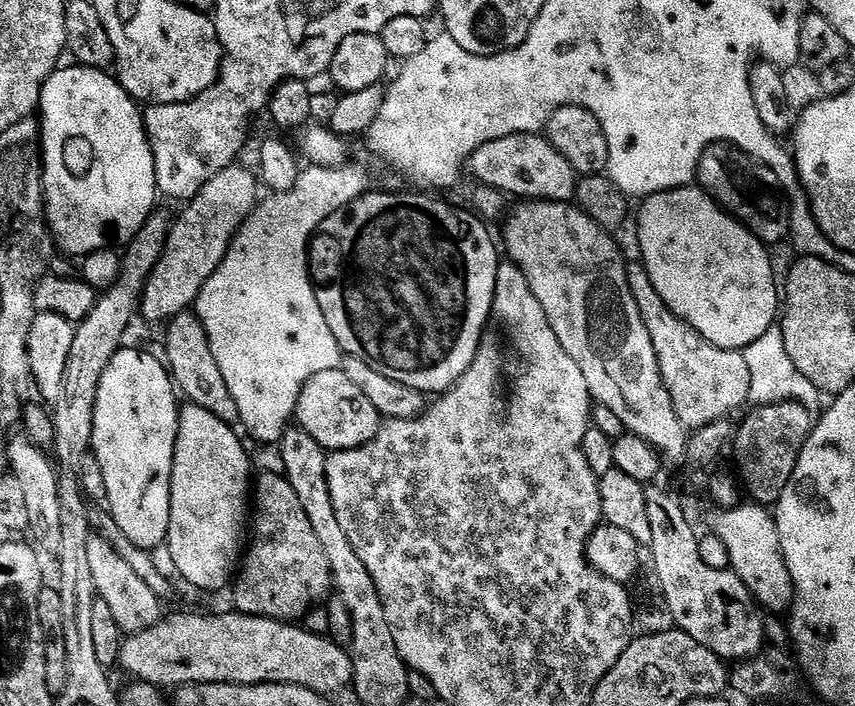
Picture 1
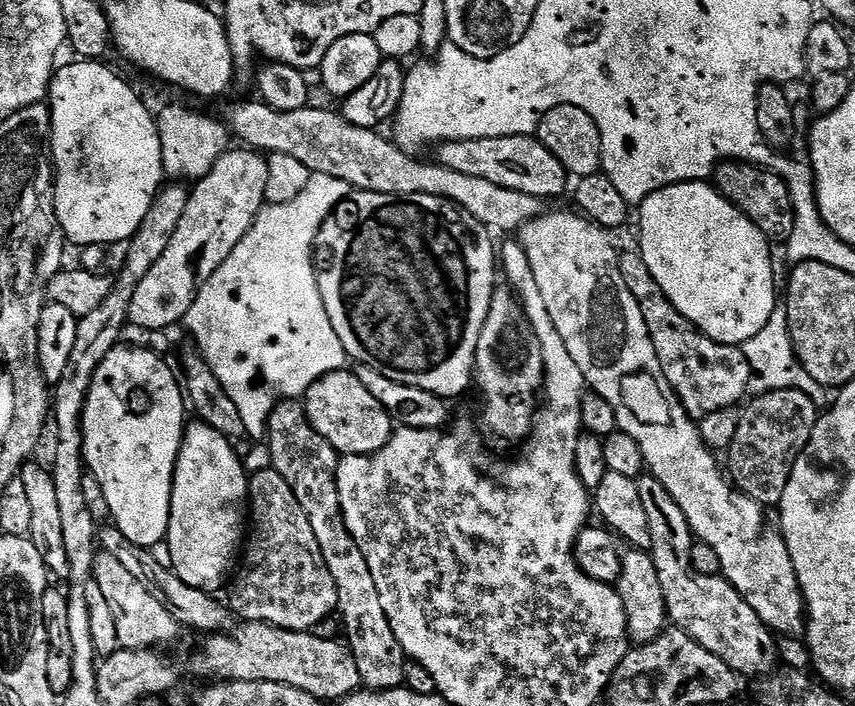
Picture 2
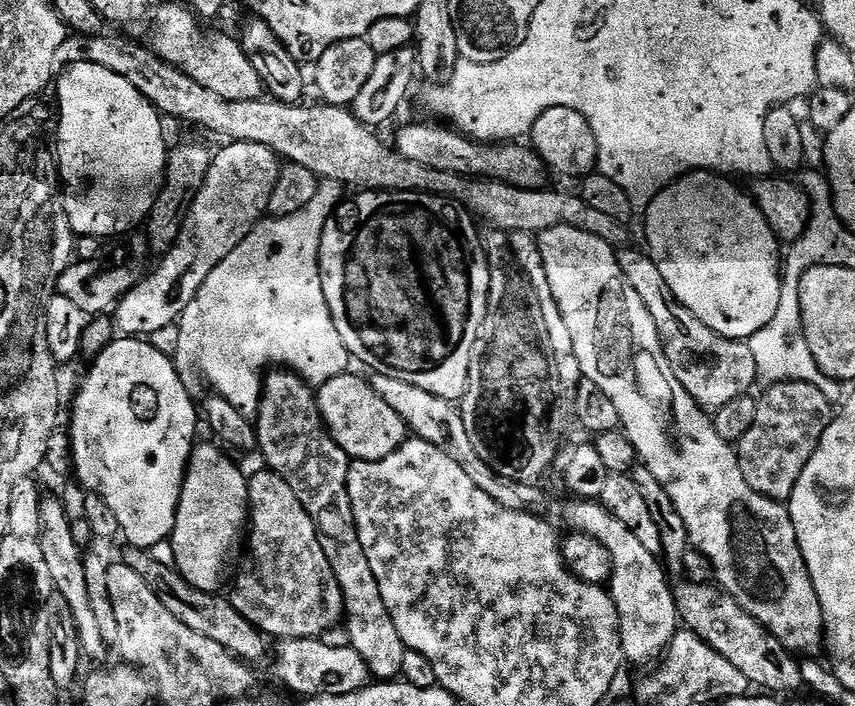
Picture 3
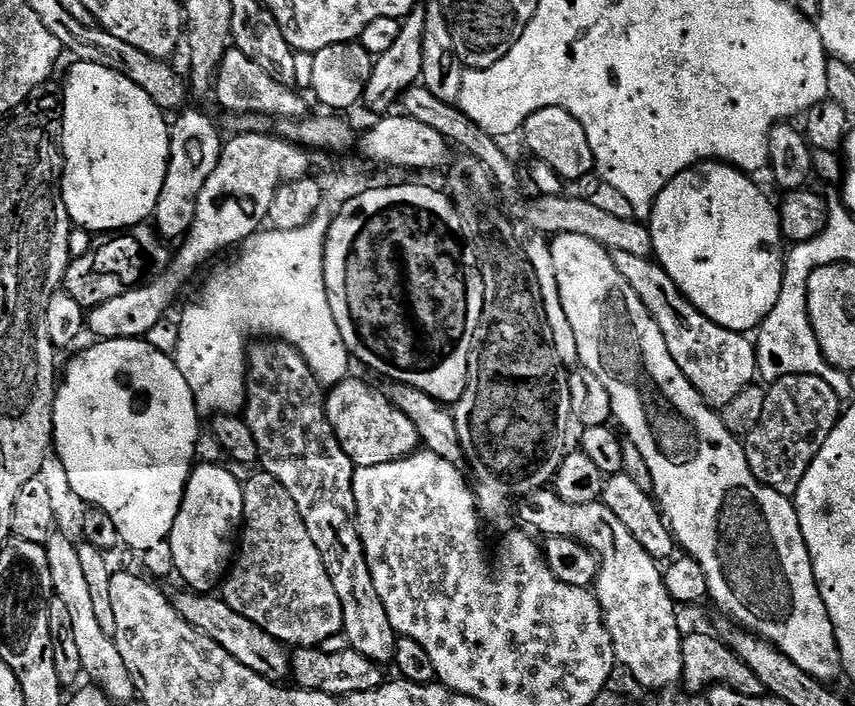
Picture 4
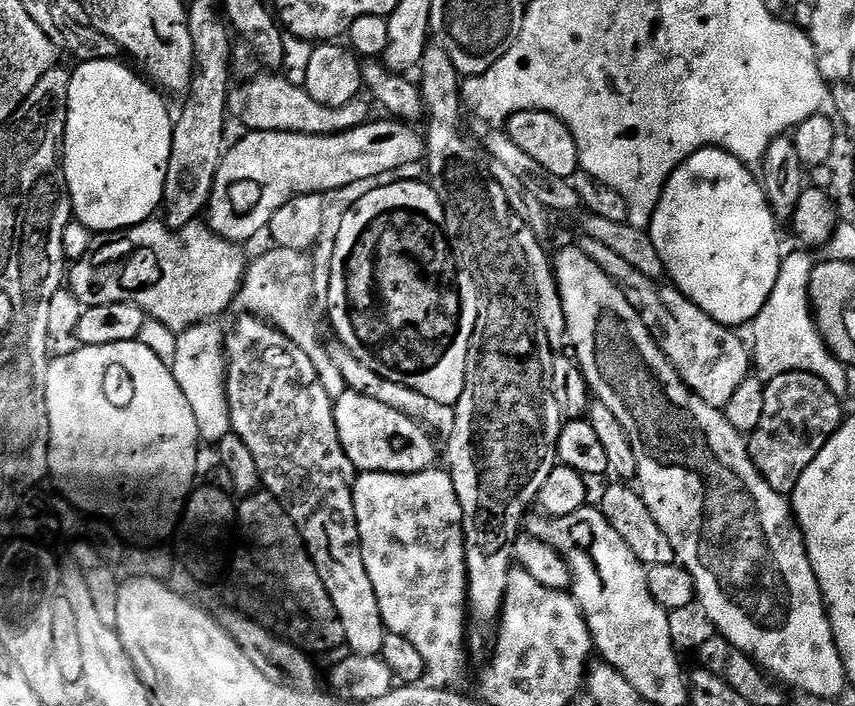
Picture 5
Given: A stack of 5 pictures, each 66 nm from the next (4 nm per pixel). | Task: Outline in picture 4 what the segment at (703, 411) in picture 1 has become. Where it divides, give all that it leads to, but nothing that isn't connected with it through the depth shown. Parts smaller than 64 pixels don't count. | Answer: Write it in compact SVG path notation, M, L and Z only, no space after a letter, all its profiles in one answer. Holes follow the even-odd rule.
M612 253L614 266L618 266L618 274L630 282L634 294L646 306L646 310L654 318L658 330L662 330L662 338L666 338L666 346L670 350L670 358L682 370L684 377L700 392L700 397L710 407L721 409L726 402L742 394L742 390L753 387L758 376L756 366L755 343L743 332L731 332L703 316L685 296L674 286L672 279L664 273L664 269L651 259L634 258L634 254Z

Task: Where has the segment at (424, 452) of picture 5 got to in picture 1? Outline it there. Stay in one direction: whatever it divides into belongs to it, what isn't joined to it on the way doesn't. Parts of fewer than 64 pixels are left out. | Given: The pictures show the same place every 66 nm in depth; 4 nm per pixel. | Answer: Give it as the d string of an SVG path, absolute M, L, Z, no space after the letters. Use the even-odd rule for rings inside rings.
M340 368L322 370L322 374L314 374L306 386L302 386L302 394L296 403L295 423L314 442L318 442L329 453L341 452L369 444L378 434L382 417L374 410L374 402L350 382L350 378Z

